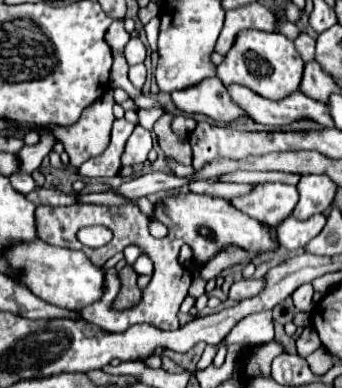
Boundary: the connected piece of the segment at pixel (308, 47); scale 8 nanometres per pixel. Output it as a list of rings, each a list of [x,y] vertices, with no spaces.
[[[300,32],[300,34],[294,38],[294,46],[296,46],[296,50],[298,50],[298,54],[302,56],[304,62],[314,60],[314,44],[316,44],[316,40],[310,38],[306,32]]]

